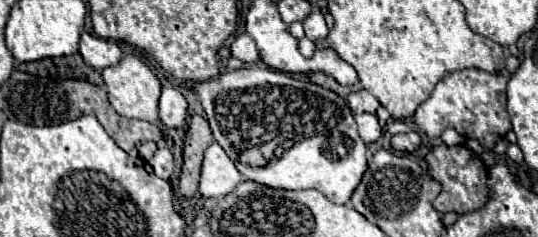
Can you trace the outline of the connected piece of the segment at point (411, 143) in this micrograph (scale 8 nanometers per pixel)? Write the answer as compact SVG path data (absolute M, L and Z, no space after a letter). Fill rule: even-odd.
M416 131L392 137L392 147L396 151L402 151L402 153L414 153L420 145L422 145L422 139L420 139L420 135Z

